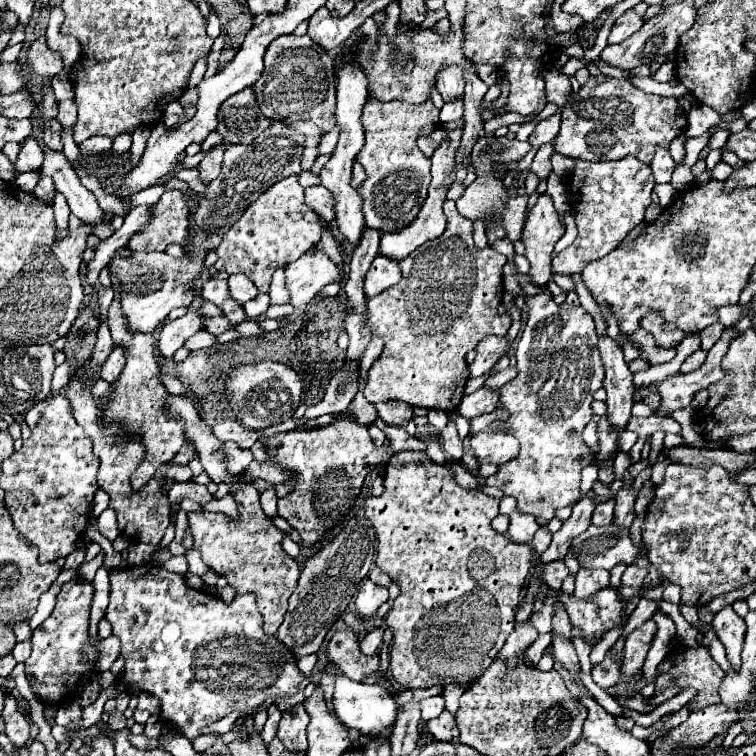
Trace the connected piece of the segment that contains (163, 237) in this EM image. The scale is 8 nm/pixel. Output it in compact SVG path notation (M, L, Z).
M171 189L151 205L151 219L129 239L135 251L165 251L171 243L187 247L191 241L189 201L183 191Z

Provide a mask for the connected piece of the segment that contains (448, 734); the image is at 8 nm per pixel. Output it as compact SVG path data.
M443 711L439 717L427 721L427 727L437 741L453 741L459 737L455 715L451 715L449 711Z

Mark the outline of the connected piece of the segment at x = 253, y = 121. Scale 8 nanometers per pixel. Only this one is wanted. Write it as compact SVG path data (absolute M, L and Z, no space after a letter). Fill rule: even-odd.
M253 89L231 95L219 111L217 131L223 135L227 145L251 145L257 135L269 129L271 121L261 115Z

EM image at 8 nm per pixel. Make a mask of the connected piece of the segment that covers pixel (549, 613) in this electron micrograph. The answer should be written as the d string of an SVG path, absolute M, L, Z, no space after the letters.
M549 603L543 605L541 611L531 613L531 617L527 619L539 633L549 633L551 631L551 617L553 617L553 607L549 607Z

